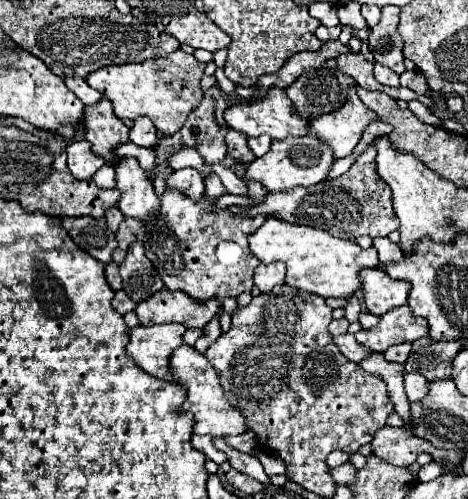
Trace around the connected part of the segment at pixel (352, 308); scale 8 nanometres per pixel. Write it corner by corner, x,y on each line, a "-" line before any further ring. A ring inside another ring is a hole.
350,297
350,299
348,299
348,305
346,305
344,309
346,309
346,319
348,319
350,323
358,321
358,315
360,315
360,311
362,311
362,305
360,305
360,301
358,301
356,297

